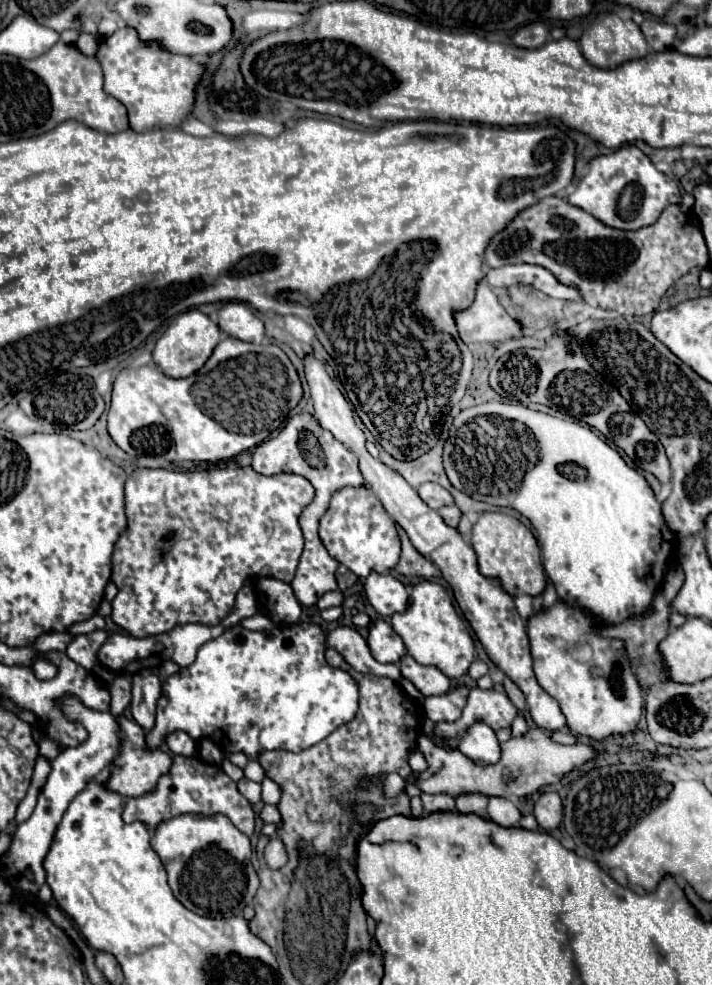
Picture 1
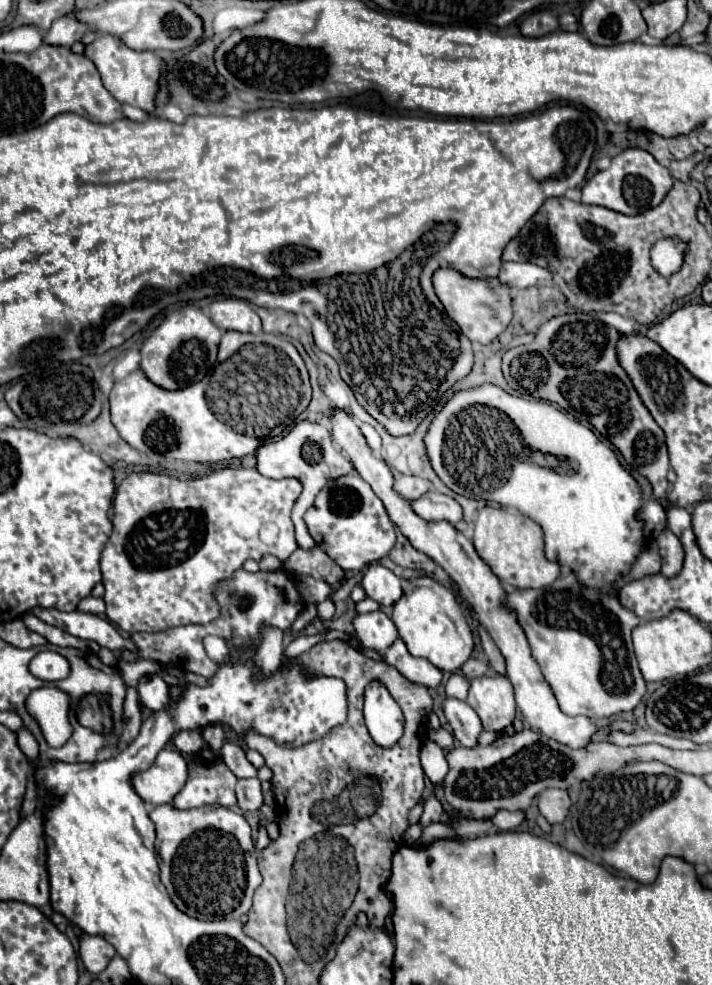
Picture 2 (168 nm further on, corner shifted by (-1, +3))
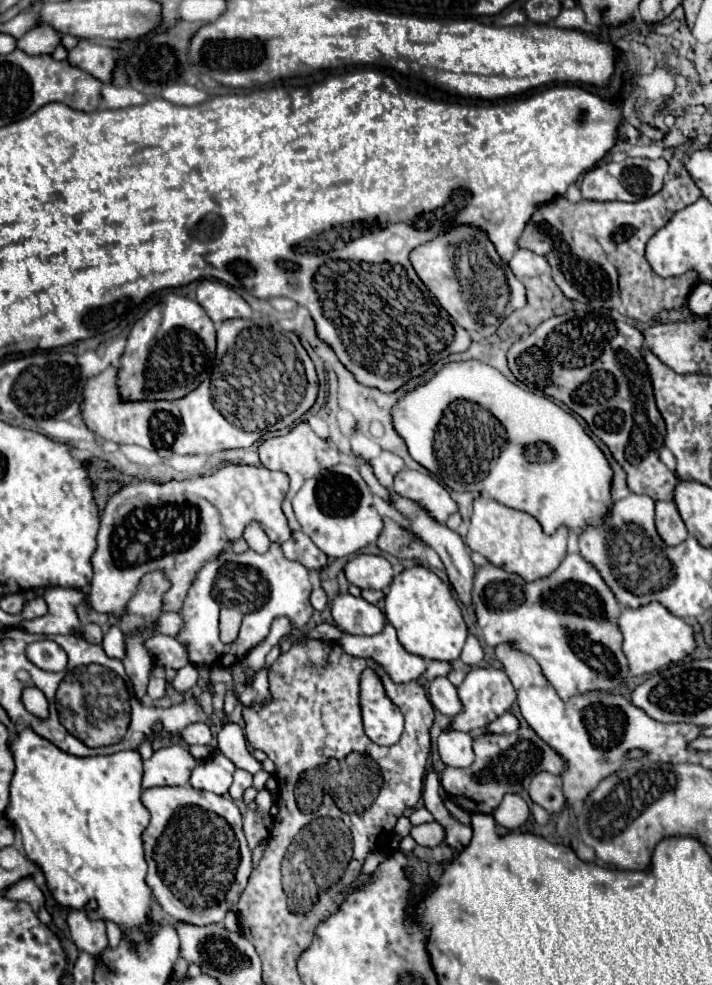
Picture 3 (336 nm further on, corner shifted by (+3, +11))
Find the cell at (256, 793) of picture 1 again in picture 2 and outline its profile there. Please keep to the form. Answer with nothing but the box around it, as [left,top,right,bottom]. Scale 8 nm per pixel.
[236,778,262,812]

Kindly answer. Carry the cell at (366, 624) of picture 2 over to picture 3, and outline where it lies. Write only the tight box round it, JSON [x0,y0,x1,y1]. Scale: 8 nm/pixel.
[332,594,384,636]

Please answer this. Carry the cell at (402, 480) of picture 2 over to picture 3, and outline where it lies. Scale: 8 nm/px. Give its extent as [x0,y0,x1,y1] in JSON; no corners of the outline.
[370,452,406,488]

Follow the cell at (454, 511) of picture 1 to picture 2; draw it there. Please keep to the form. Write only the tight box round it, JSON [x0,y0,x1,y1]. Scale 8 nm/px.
[410,492,462,524]

